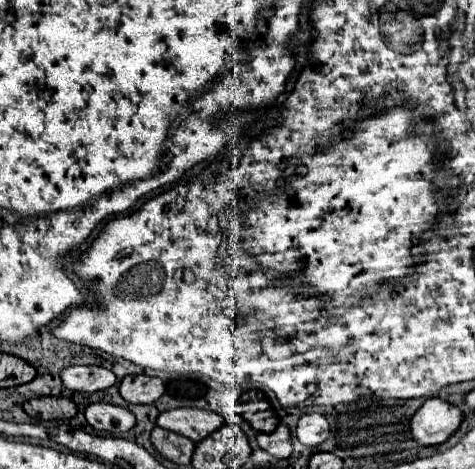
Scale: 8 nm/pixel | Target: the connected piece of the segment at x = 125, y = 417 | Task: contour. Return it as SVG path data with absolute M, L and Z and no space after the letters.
M91 403L85 409L85 417L93 429L109 433L125 433L135 425L135 417L131 411L109 403Z

